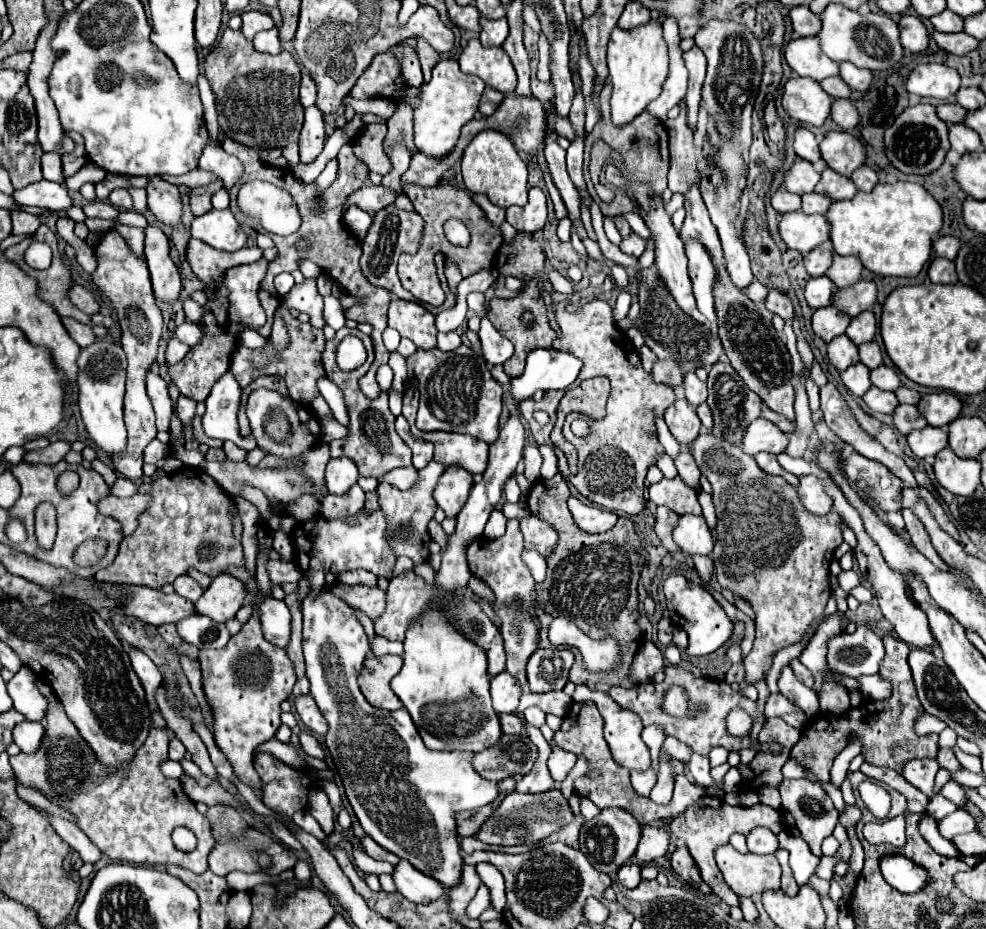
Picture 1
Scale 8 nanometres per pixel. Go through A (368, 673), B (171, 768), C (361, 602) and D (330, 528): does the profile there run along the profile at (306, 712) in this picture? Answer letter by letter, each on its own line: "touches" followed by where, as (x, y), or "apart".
A: apart
B: apart
C: apart
D: touches (320, 713)

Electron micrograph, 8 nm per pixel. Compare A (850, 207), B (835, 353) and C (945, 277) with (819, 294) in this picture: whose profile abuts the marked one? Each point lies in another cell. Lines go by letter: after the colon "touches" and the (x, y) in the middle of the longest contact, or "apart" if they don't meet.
A: apart
B: apart
C: apart

